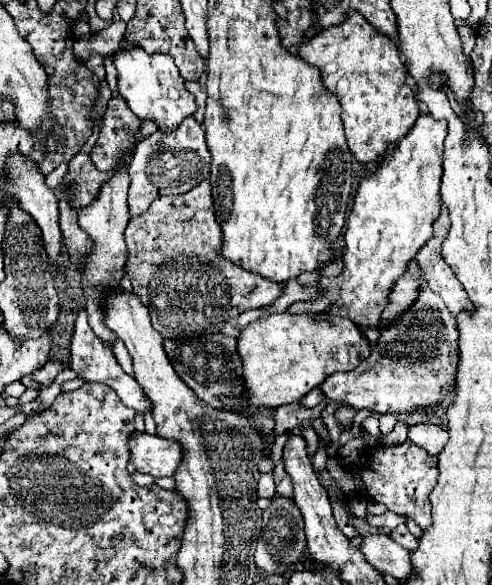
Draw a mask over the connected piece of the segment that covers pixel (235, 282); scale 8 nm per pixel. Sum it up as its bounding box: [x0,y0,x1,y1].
[125,181,281,339]

